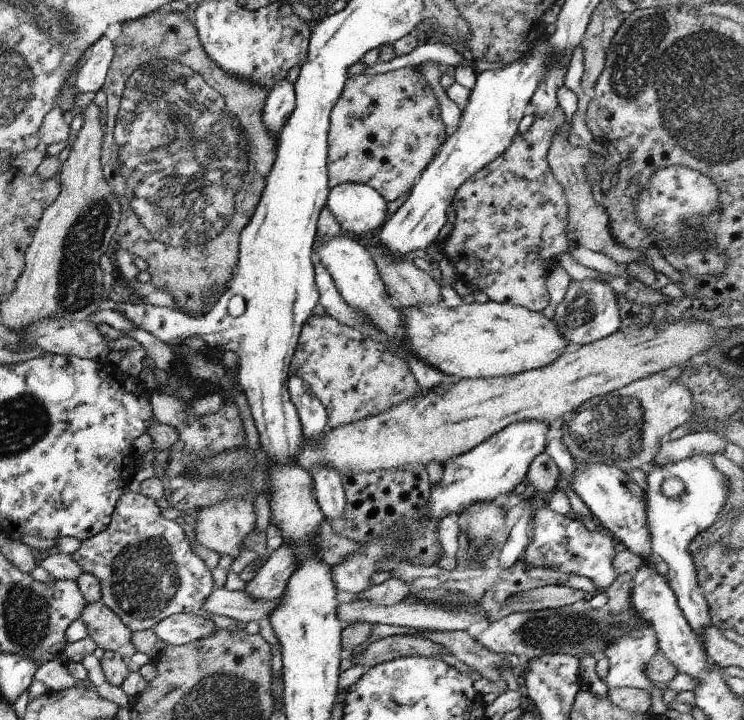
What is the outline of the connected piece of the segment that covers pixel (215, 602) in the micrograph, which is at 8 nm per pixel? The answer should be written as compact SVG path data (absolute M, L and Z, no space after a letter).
M224 587L214 589L204 601L203 609L216 615L224 615L246 624L250 621L265 619L277 609L279 599L255 599L244 591L229 592Z

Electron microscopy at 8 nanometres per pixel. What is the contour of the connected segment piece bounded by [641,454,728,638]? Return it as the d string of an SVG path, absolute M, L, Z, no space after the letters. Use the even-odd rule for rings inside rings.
M697 454L684 460L671 461L665 465L647 463L644 468L644 484L641 486L644 495L644 522L649 536L650 554L656 560L662 560L667 565L665 580L675 596L676 604L682 611L691 630L698 634L708 626L707 601L697 585L696 570L691 556L686 548L692 538L705 532L718 519L725 506L728 494L728 477L717 472L711 462L711 455ZM676 477L685 486L685 493L680 498L667 499L659 493L659 486L664 479Z

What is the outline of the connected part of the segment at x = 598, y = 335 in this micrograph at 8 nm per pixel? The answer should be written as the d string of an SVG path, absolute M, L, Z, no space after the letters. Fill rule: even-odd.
M570 280L563 301L555 308L553 325L565 340L567 350L579 349L588 343L606 338L619 328L618 305L615 292L607 284L598 281Z

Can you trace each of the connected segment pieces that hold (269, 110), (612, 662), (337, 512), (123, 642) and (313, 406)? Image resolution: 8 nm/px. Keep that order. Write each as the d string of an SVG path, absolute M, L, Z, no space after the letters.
M285 78L279 80L275 87L268 90L262 109L262 122L275 138L294 107L294 86L289 84Z
M649 625L641 638L624 635L606 647L603 655L609 661L604 683L607 688L632 687L651 692L654 684L644 675L644 667L659 651L655 632Z
M318 467L311 473L313 496L325 519L333 521L345 511L346 499L340 476L336 471Z
M101 600L86 602L80 611L80 619L87 629L87 637L96 647L110 650L126 661L137 652L130 642L131 632L109 608L104 607Z
M290 373L287 393L305 439L317 439L326 430L327 418L321 402L311 393L310 387L298 375Z

